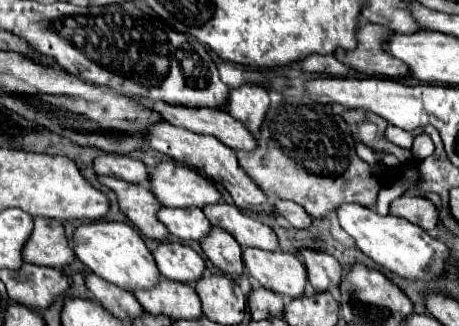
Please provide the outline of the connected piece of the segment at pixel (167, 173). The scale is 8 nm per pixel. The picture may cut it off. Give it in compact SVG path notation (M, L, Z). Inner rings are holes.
M160 163L150 175L152 191L164 207L206 207L222 201L214 183L182 163Z

